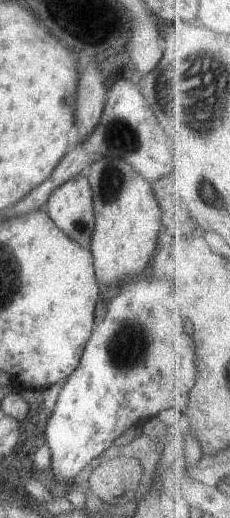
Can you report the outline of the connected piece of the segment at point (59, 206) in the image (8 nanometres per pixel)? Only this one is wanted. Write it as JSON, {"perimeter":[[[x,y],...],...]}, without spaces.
{"perimeter":[[[85,173],[77,174],[56,187],[43,209],[58,230],[82,249],[89,249],[93,231],[93,208]]]}

